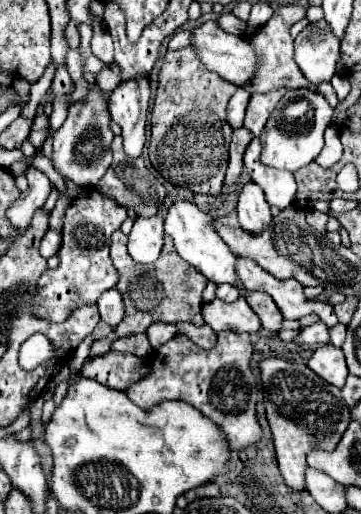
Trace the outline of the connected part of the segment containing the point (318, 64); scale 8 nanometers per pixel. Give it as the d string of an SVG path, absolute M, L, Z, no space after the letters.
M325 19L309 23L295 37L295 63L311 85L331 81L337 73L341 43Z

